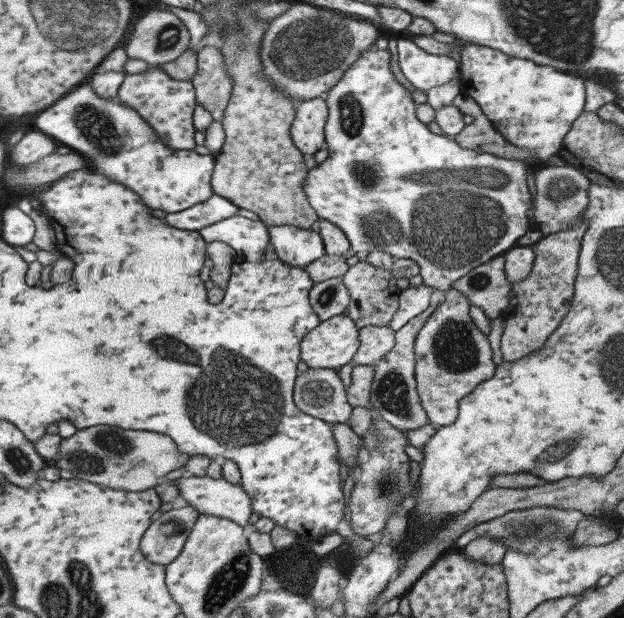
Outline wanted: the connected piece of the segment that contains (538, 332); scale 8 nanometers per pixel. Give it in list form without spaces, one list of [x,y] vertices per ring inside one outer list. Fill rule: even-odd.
[[[581,216],[574,226],[552,234],[545,234],[534,245],[533,269],[525,279],[510,283],[508,303],[500,317],[503,319],[499,350],[504,362],[516,362],[522,356],[542,347],[546,337],[558,327],[566,316],[573,297],[573,281],[577,270],[577,257],[587,219]]]

